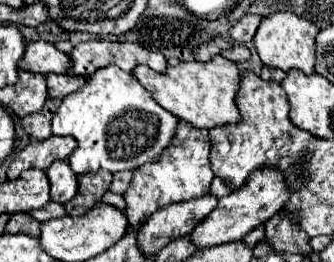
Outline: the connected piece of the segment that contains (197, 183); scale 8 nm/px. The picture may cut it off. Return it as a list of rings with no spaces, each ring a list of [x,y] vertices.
[[[180,122],[174,144],[170,144],[170,148],[166,150],[166,156],[160,162],[144,164],[142,168],[138,168],[138,172],[132,174],[134,176],[132,184],[124,192],[126,216],[130,226],[144,224],[156,210],[164,206],[204,196],[210,190],[210,182],[214,178],[208,152],[210,152],[208,130],[198,130],[192,124]]]

